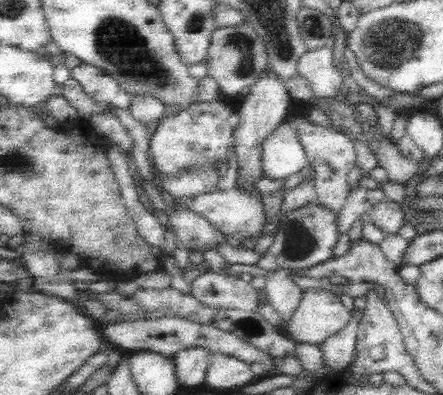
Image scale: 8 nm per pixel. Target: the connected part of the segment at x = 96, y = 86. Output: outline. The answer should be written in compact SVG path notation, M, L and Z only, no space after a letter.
M82 62L79 66L71 70L71 77L80 82L90 99L129 109L135 94L128 92L118 78L104 73L93 64Z

